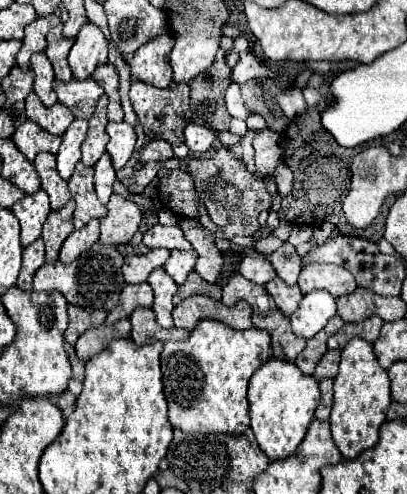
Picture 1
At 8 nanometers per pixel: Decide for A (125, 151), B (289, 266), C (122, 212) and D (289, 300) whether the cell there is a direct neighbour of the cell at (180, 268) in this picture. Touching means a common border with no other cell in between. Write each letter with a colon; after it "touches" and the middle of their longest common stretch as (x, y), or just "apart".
A: apart
B: apart
C: apart
D: apart

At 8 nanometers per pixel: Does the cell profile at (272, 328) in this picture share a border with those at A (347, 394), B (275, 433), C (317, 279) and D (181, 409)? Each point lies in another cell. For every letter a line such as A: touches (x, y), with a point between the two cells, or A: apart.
A: apart
B: touches (282, 358)
C: apart
D: touches (268, 334)

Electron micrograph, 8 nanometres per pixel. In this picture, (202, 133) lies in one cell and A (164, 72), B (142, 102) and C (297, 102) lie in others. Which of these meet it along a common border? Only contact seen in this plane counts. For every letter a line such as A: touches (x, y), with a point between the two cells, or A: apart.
A: apart
B: touches (183, 131)
C: apart

